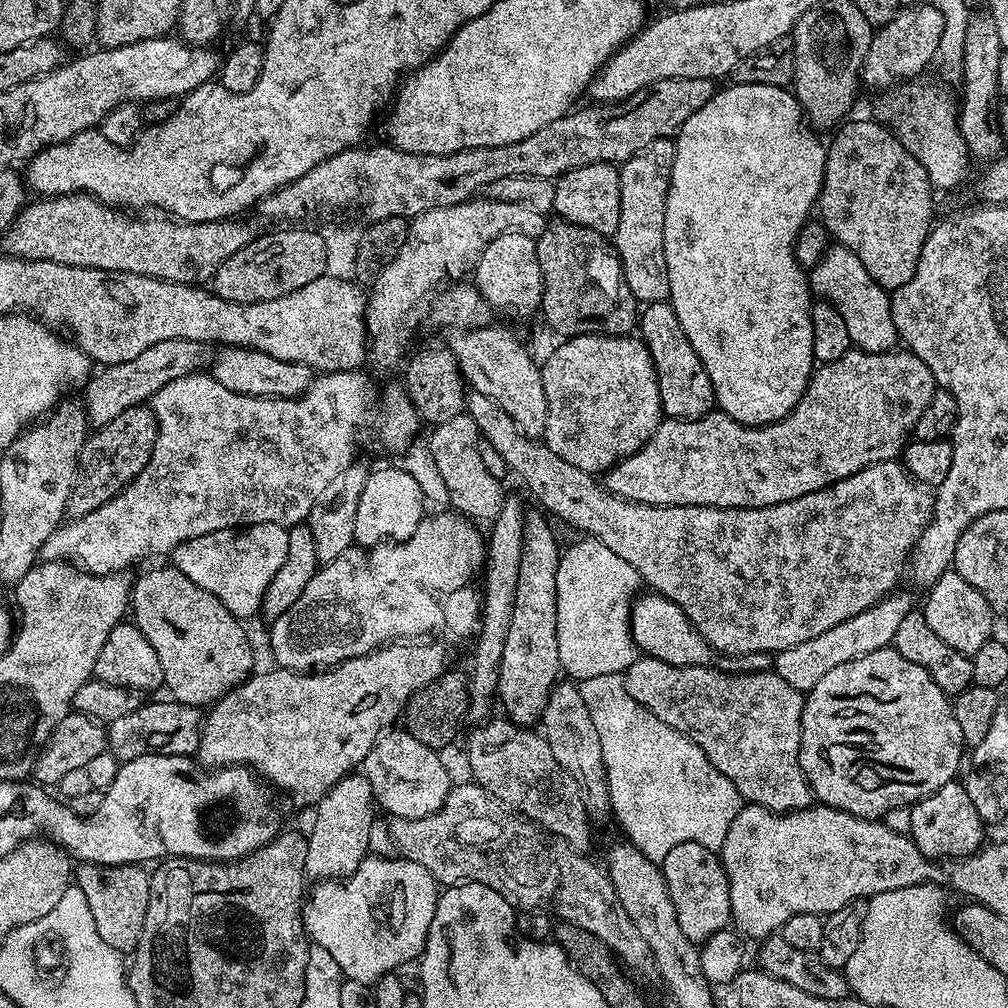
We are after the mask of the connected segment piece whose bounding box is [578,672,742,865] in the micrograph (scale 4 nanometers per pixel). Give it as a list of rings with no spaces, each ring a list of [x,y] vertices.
[[[619,672],[614,674],[598,674],[595,678],[579,681],[582,702],[586,702],[586,710],[590,710],[590,722],[594,722],[594,730],[598,730],[598,742],[602,746],[602,762],[606,766],[606,782],[610,790],[612,803],[611,815],[616,816],[624,830],[627,843],[633,844],[650,862],[663,865],[666,854],[678,846],[678,842],[698,842],[698,846],[706,846],[711,852],[719,853],[722,842],[726,840],[726,830],[730,830],[730,822],[742,807],[742,801],[734,782],[722,774],[706,758],[704,751],[690,738],[686,738],[678,730],[666,726],[646,710],[630,694],[626,694],[624,677]]]

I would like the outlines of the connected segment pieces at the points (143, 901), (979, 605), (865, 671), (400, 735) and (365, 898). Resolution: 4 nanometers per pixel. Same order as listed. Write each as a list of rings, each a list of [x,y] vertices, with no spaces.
[[[81,863],[75,869],[75,887],[80,888],[82,894],[86,894],[90,914],[94,914],[94,926],[98,926],[98,934],[115,952],[135,953],[142,938],[146,922],[146,906],[150,906],[149,875],[149,869],[140,864]]]
[[[949,570],[941,574],[927,592],[928,597],[922,605],[926,626],[930,626],[930,630],[934,630],[934,634],[938,634],[942,642],[946,642],[946,646],[954,646],[954,650],[973,656],[978,650],[982,650],[987,640],[993,639],[992,607],[986,602],[986,598],[982,598],[982,594],[978,594],[978,590],[974,590],[974,586],[970,586],[970,582],[966,582],[966,578]]]
[[[891,646],[874,650],[874,654],[862,654],[862,658],[854,658],[854,662],[842,662],[842,666],[834,666],[834,670],[830,670],[823,678],[818,678],[816,685],[804,696],[800,723],[800,765],[804,776],[808,779],[808,785],[812,787],[813,797],[823,807],[837,808],[862,820],[880,820],[890,810],[909,807],[917,800],[934,794],[934,790],[953,783],[961,771],[960,759],[963,756],[965,759],[966,745],[949,697],[944,695],[938,682],[934,682],[934,678],[930,678],[930,674],[922,670],[922,666],[910,662],[910,658],[902,658],[902,654],[898,654]]]
[[[407,730],[381,732],[370,754],[366,754],[362,774],[370,782],[373,801],[389,812],[389,817],[426,818],[444,805],[454,783],[437,749],[418,742]]]
[[[375,854],[369,855],[362,863],[354,875],[347,879],[339,880],[322,880],[315,885],[316,889],[311,889],[310,895],[307,897],[304,905],[304,929],[308,932],[308,939],[313,944],[322,946],[322,950],[327,950],[334,957],[334,962],[338,962],[341,977],[353,980],[354,982],[362,982],[363,984],[375,985],[378,978],[382,978],[388,972],[396,972],[400,970],[403,964],[408,964],[417,959],[424,950],[424,943],[428,937],[430,930],[430,922],[434,922],[434,910],[436,909],[436,897],[438,895],[438,885],[436,880],[426,870],[426,866],[418,866],[418,862],[406,860],[403,858],[395,858],[396,860],[383,860]]]

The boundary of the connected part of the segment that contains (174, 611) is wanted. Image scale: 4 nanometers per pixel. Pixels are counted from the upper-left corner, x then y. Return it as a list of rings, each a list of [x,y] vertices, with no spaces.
[[[165,566],[152,568],[139,577],[135,577],[132,585],[130,616],[137,628],[142,630],[146,642],[154,646],[154,654],[158,654],[158,662],[162,662],[164,675],[163,687],[168,688],[167,695],[179,704],[189,704],[195,708],[211,706],[223,698],[225,694],[243,684],[253,675],[252,644],[248,641],[245,625],[210,590],[202,590],[202,586],[194,586],[182,570]]]

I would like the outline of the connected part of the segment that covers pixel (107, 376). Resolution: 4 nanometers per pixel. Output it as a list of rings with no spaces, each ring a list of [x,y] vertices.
[[[167,340],[150,346],[150,350],[142,350],[142,354],[138,354],[138,358],[130,358],[130,362],[118,362],[101,367],[100,373],[97,371],[83,385],[85,388],[82,403],[85,412],[88,413],[89,425],[93,429],[106,426],[114,418],[118,418],[122,410],[151,401],[152,395],[162,390],[166,382],[174,382],[178,378],[193,375],[197,370],[203,369],[200,367],[203,364],[205,367],[210,360],[210,352],[204,348],[207,347],[199,340]]]

